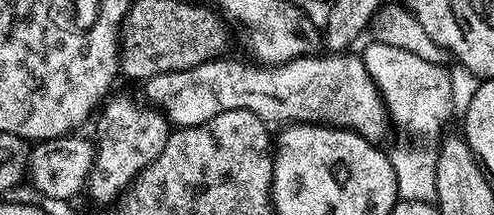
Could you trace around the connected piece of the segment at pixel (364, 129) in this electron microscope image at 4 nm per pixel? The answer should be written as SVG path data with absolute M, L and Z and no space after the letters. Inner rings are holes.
M352 52L329 53L296 57L282 65L267 65L262 67L257 63L243 65L239 61L225 61L218 59L208 61L199 67L191 67L187 71L171 71L161 73L158 77L151 77L144 82L144 100L150 106L156 107L164 113L170 126L184 127L186 125L202 125L215 115L223 115L223 111L251 111L262 117L266 123L281 121L280 123L321 123L339 129L352 129L354 133L365 137L374 143L380 142L380 137L391 129L389 113L381 98L381 92L375 87L371 75L365 70L365 62L360 56L352 57ZM374 109L377 114L370 119L369 125L365 122L365 113Z

